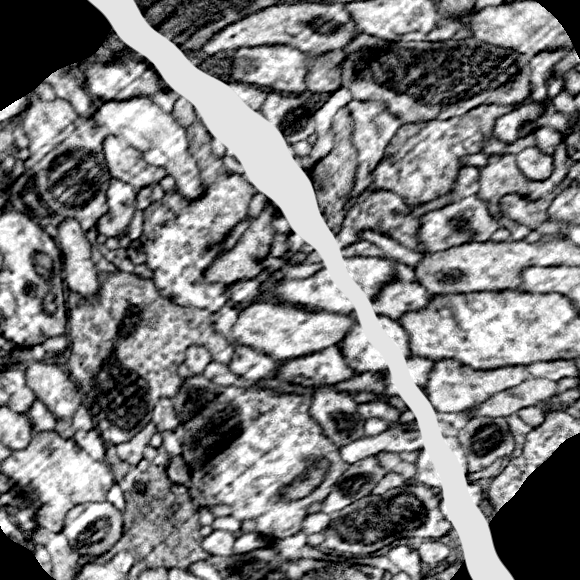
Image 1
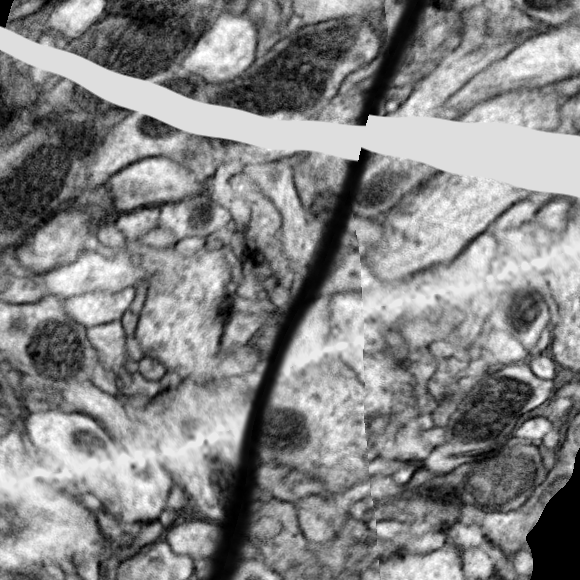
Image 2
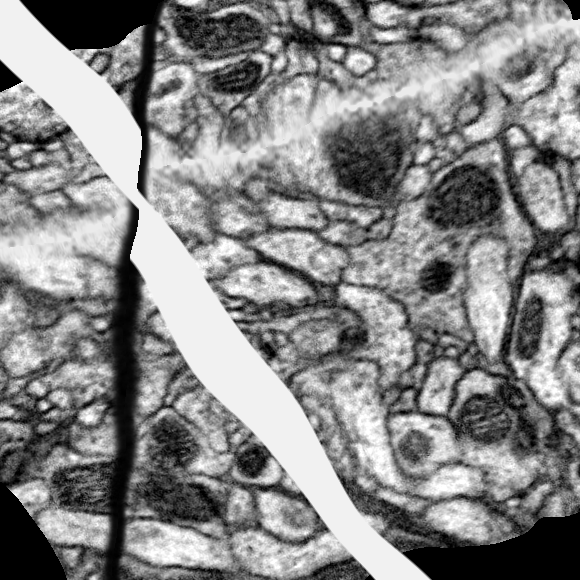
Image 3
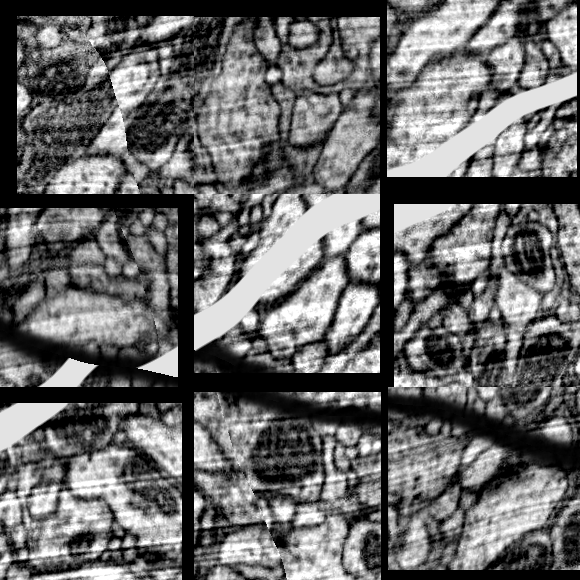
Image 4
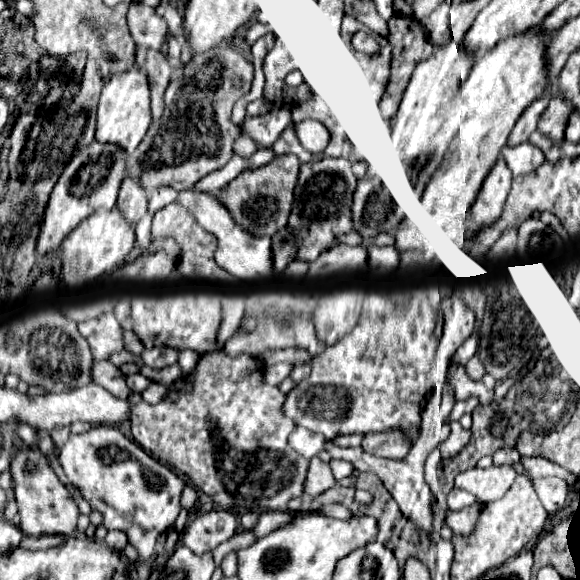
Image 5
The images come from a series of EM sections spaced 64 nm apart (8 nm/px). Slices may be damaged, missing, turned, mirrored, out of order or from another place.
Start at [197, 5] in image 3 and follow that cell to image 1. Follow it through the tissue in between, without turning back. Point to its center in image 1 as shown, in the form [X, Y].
[432, 552]

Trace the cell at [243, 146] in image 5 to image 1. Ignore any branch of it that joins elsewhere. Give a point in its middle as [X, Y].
[423, 161]

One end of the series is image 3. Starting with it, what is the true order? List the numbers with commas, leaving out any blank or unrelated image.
3, 4, 1, 2, 5

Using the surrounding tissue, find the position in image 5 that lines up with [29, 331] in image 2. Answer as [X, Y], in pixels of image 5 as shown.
[25, 346]

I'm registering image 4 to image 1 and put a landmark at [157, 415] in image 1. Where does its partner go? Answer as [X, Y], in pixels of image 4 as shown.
[319, 429]

